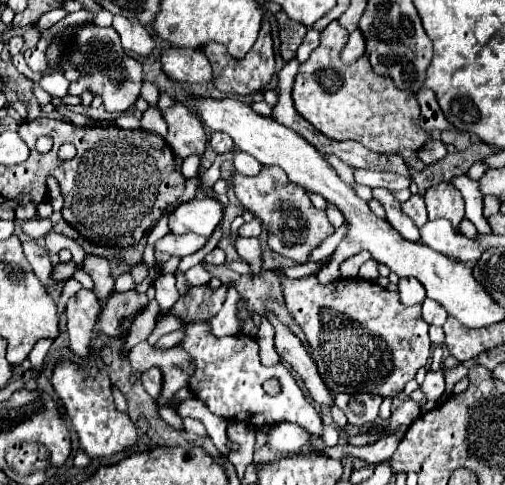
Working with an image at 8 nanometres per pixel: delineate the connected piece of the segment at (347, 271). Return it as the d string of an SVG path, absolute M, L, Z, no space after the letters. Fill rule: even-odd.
M361 251L361 253L357 253L357 255L349 257L349 259L345 259L345 261L341 263L341 277L343 277L343 279L357 277L359 267L361 267L365 261L369 261L369 259L371 259L371 257L369 257L369 253L365 253L365 251Z

